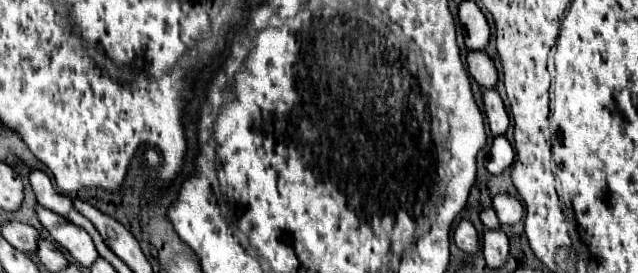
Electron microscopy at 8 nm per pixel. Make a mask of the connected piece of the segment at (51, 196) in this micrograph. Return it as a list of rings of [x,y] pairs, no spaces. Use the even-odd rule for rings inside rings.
[[[32,169],[30,175],[28,175],[28,179],[30,179],[30,185],[32,185],[32,191],[34,191],[34,195],[36,195],[38,205],[42,205],[42,207],[46,207],[46,209],[62,215],[66,221],[72,221],[74,225],[80,225],[80,227],[92,237],[92,241],[94,241],[96,251],[98,251],[100,257],[116,257],[116,255],[104,245],[104,239],[100,237],[100,233],[96,233],[96,229],[92,227],[92,223],[90,223],[86,217],[82,217],[82,215],[72,207],[72,201],[70,201],[68,197],[60,195],[60,193],[54,189],[50,177],[48,177],[44,171]]]

